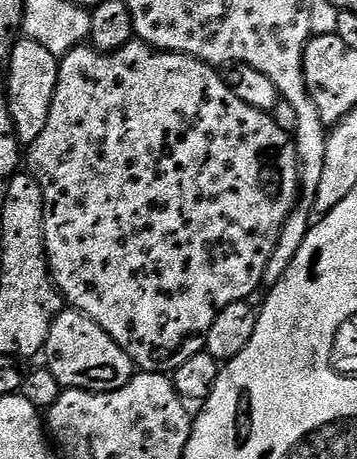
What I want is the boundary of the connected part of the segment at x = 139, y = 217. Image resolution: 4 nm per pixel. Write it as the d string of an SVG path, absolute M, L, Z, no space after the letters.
M140 41L123 45L117 51L98 51L92 45L82 45L59 59L59 81L51 101L51 113L43 133L27 147L27 171L39 181L45 206L45 255L49 259L49 274L53 286L72 310L82 311L99 324L118 345L131 356L141 371L172 373L183 361L205 351L205 338L211 321L227 305L246 302L263 284L267 261L277 244L287 217L297 206L299 180L297 154L290 132L279 125L268 111L251 109L239 101L221 79L216 66L176 55L173 51L156 51Z

